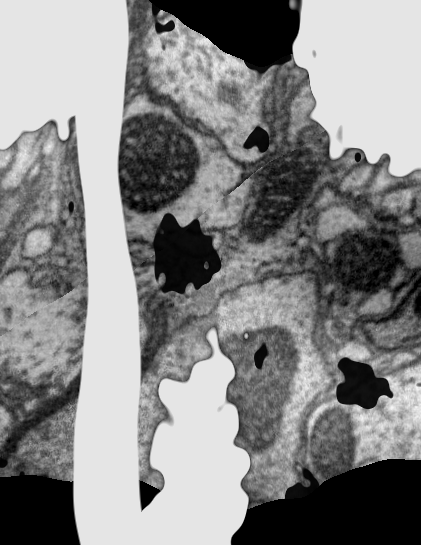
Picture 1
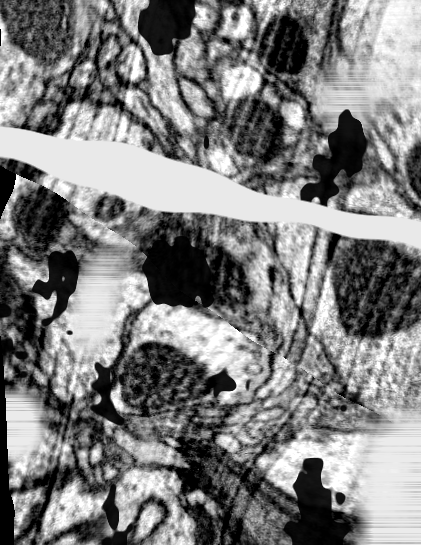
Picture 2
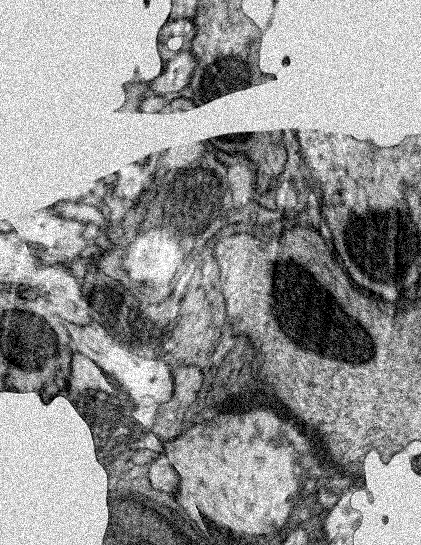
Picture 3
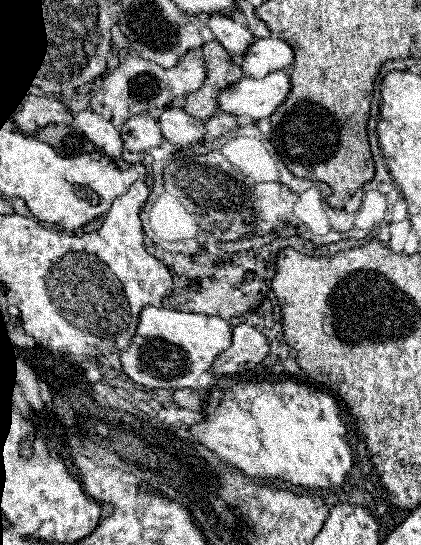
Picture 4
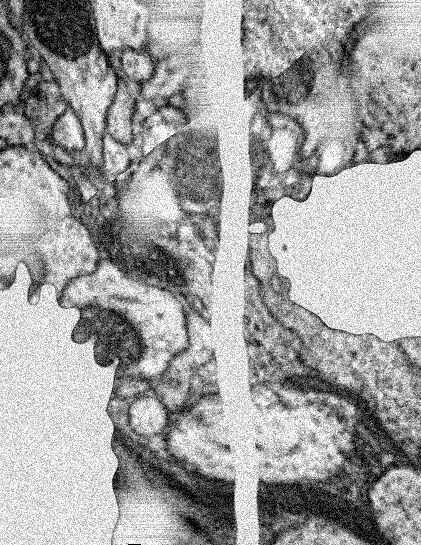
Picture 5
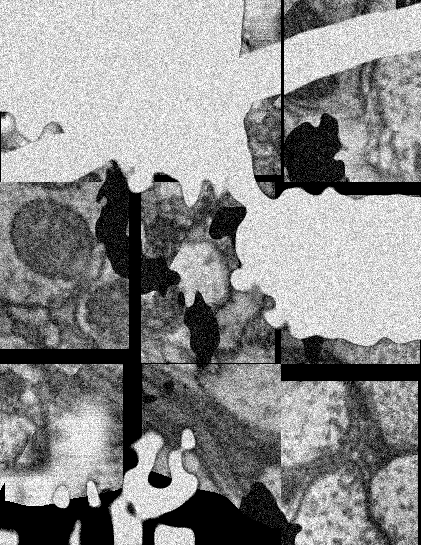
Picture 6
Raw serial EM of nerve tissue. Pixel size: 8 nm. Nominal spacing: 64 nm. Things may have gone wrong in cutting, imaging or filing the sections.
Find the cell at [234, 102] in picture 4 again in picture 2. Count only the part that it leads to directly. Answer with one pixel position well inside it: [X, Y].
[240, 20]

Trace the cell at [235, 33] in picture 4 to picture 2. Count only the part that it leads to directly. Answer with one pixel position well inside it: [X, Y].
[204, 17]

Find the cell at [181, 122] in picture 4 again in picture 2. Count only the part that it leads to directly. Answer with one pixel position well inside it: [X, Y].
[201, 104]

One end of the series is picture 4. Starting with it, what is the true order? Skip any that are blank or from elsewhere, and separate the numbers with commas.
4, 6, 3, 5, 1, 2

